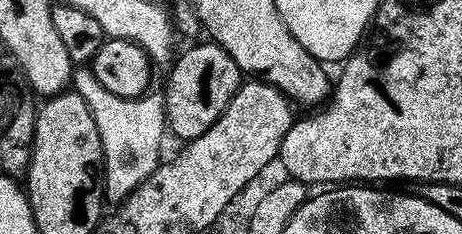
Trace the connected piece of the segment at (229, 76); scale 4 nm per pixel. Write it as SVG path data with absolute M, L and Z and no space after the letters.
M206 42L189 48L179 60L176 58L170 64L171 76L167 79L167 88L161 91L163 111L167 115L166 126L180 141L201 137L205 129L223 116L229 101L233 101L241 86L241 72L233 57L229 57L221 45Z

